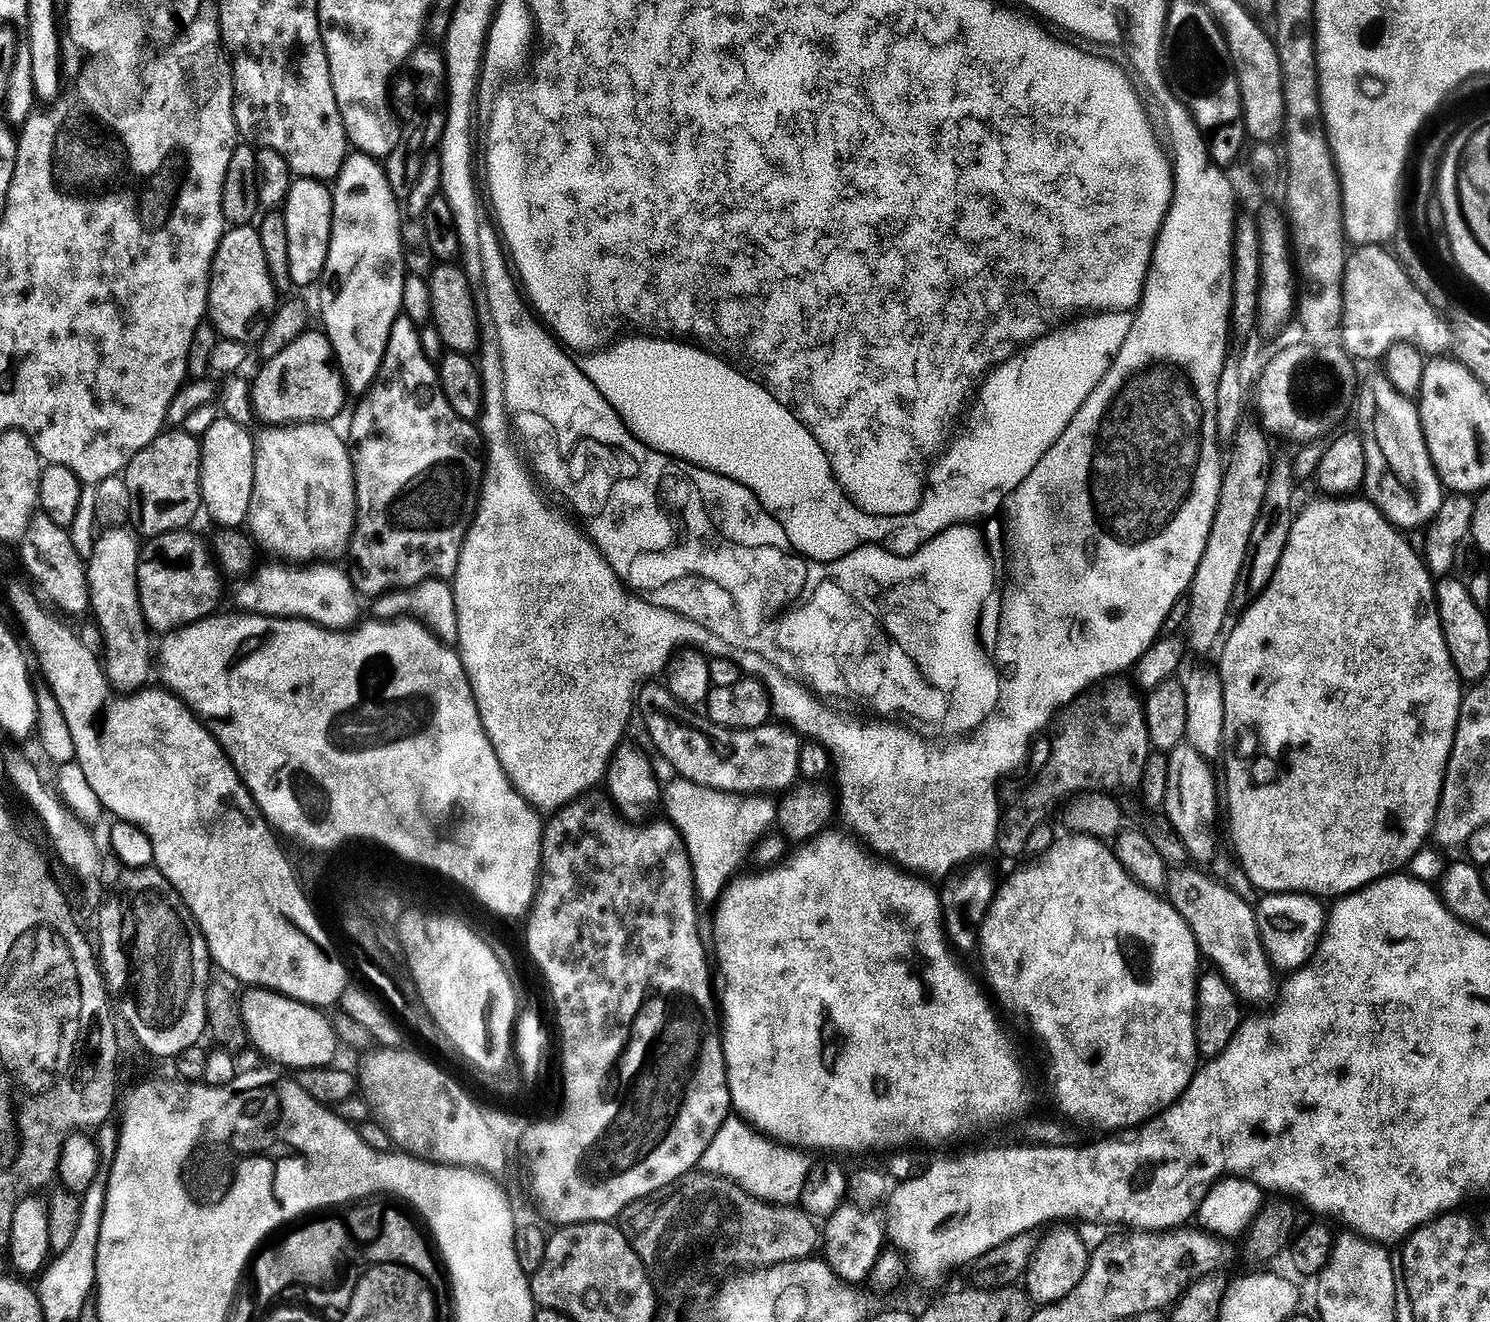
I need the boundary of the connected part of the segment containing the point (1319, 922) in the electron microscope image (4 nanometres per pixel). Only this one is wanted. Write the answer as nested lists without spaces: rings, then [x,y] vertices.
[[[1275,897],[1259,901],[1257,932],[1264,954],[1277,969],[1285,968],[1291,974],[1304,967],[1316,954],[1316,947],[1324,936],[1326,908],[1316,898]]]

